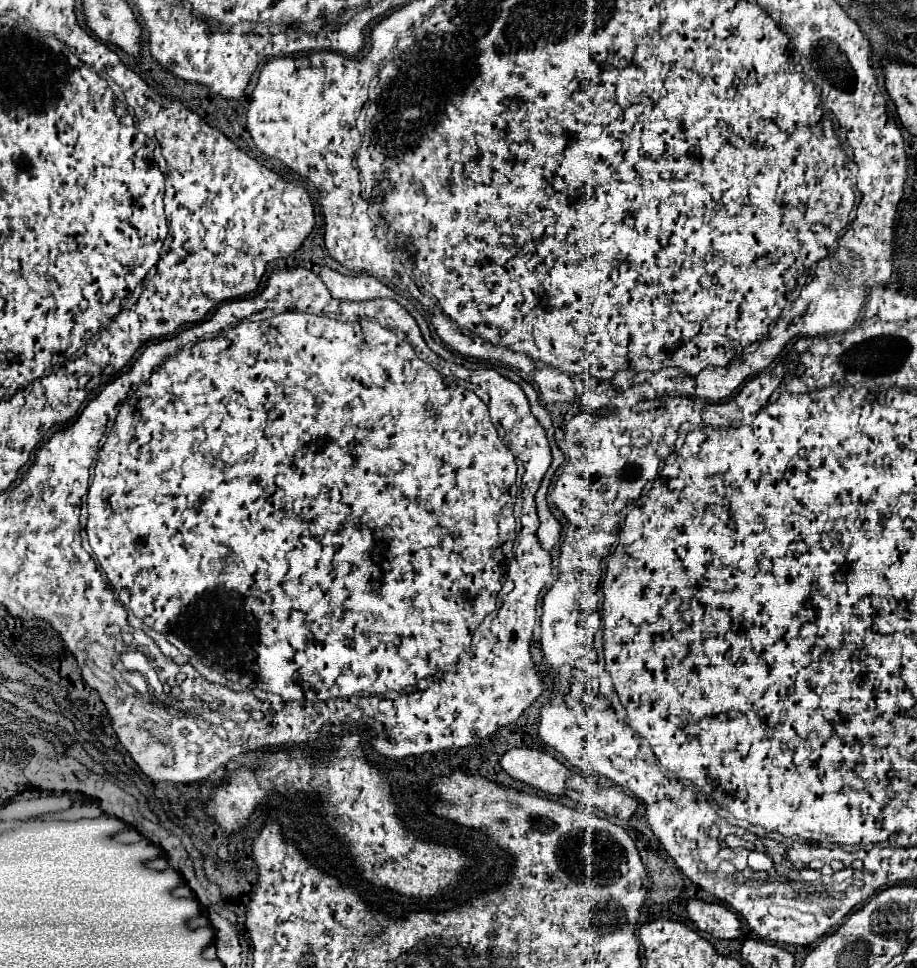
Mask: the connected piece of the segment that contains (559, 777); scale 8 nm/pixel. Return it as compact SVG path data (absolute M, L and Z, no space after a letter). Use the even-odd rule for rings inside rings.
M510 749L500 757L500 765L510 777L550 795L564 795L566 789L596 791L598 787L594 777L586 779L538 749Z

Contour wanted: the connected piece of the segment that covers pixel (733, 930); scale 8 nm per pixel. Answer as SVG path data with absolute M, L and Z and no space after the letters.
M688 899L686 913L694 921L694 925L716 939L736 939L740 937L740 921L738 915L726 909L720 903Z

